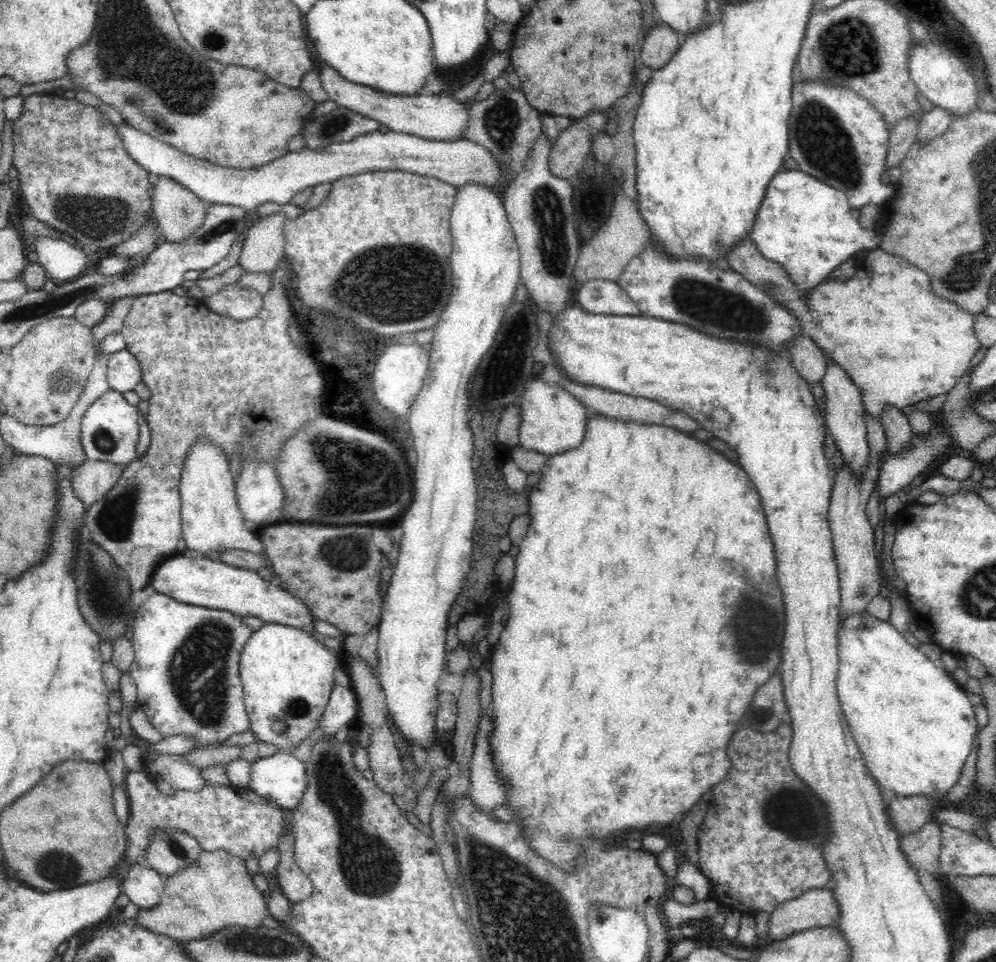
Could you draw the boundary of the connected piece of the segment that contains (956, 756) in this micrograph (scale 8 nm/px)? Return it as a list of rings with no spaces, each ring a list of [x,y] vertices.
[[[866,610],[858,612],[858,614],[840,616],[836,636],[838,637],[837,695],[841,710],[851,730],[852,738],[855,739],[856,744],[859,746],[860,754],[863,755],[864,762],[866,762],[868,773],[876,778],[876,783],[880,787],[884,787],[884,790],[889,790],[889,792],[894,792],[896,796],[906,798],[946,796],[948,791],[955,787],[958,780],[960,780],[964,764],[966,764],[966,758],[970,754],[974,738],[976,738],[976,732],[978,732],[978,724],[976,723],[976,717],[974,717],[974,705],[970,703],[970,700],[964,694],[963,687],[957,684],[949,671],[940,670],[938,666],[934,666],[933,661],[930,662],[924,654],[920,654],[920,650],[912,648],[904,640],[903,634],[896,630],[890,622],[874,618]]]

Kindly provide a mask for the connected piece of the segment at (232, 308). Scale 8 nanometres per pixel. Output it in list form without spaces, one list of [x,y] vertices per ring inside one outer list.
[[[228,284],[218,296],[206,298],[205,305],[216,314],[235,319],[236,321],[248,321],[256,318],[263,308],[262,298],[254,290],[240,290],[236,284]]]

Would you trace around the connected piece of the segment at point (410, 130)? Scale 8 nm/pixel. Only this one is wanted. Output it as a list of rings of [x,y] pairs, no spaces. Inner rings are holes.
[[[324,64],[319,70],[324,90],[328,99],[337,107],[354,110],[356,114],[375,118],[386,126],[387,130],[396,130],[402,134],[415,134],[418,138],[450,139],[460,138],[464,134],[465,123],[468,122],[468,109],[463,103],[456,101],[451,95],[424,96],[423,94],[388,94],[384,90],[376,90],[372,86],[362,86],[340,76],[331,66]]]

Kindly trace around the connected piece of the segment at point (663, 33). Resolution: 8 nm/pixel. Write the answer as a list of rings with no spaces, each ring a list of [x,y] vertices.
[[[661,20],[658,21],[660,23],[643,36],[639,49],[642,62],[653,70],[664,66],[680,44],[678,36],[674,34],[671,26],[664,24]]]

